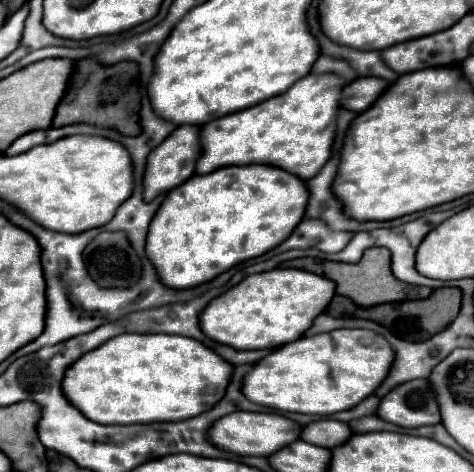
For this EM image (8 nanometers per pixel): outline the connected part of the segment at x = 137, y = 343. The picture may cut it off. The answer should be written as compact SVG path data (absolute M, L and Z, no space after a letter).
M123 334L75 360L75 364L71 364L65 372L63 394L71 404L79 406L89 420L99 424L177 422L213 408L223 398L231 372L231 364L199 340L173 334Z

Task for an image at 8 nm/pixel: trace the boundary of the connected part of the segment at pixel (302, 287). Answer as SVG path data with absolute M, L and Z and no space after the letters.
M275 268L251 274L213 298L199 314L199 324L205 336L235 350L273 350L301 338L333 294L335 284L323 276L295 268Z

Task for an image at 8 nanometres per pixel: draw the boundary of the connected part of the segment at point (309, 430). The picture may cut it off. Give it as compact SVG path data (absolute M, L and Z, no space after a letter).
M315 420L303 426L301 440L307 440L309 444L323 446L323 448L335 448L343 444L351 436L351 428L345 422L339 420Z

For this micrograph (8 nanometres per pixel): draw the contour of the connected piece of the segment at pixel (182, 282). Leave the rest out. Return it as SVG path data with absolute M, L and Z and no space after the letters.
M219 168L211 176L191 176L185 184L167 194L167 200L151 220L147 234L147 256L157 268L163 284L169 288L193 288L213 280L233 264L265 254L291 236L305 218L309 186L281 168Z

